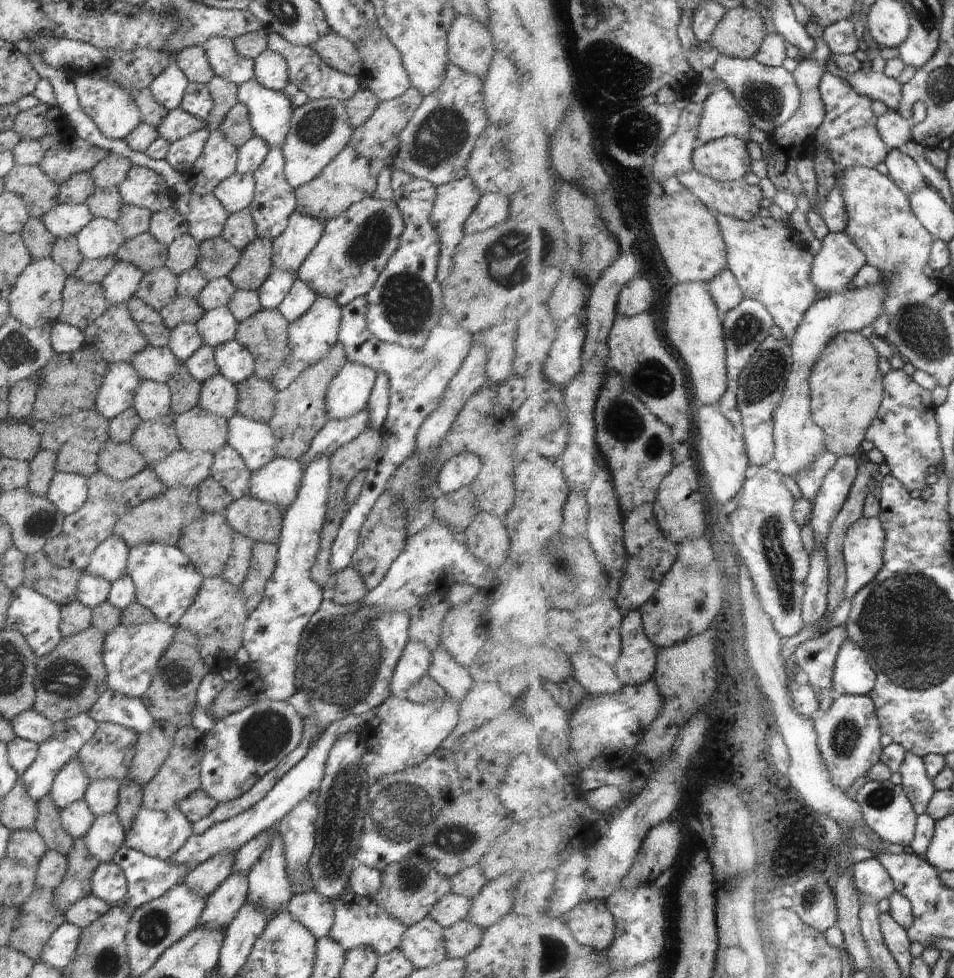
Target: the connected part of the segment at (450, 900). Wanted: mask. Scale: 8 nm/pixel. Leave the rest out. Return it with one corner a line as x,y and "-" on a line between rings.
450,892
436,901
429,912
429,917
435,920
443,929
447,929
456,922
466,920
469,910
470,899

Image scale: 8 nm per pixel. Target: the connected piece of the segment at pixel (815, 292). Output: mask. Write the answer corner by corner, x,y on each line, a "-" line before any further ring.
719,214
720,228
723,228
727,240
730,270
736,274
738,282
746,299
761,300
771,311
775,324
791,342
795,339
800,325
804,322
807,312
815,306
826,294
818,288
818,284
812,280
812,272
816,268
816,254
812,252
810,244
802,241
799,233
790,225
784,225
773,217
756,216
754,220
742,220
734,216

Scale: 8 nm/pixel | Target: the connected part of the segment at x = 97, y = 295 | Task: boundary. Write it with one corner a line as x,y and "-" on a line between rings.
70,275
62,291
62,310
57,321
83,329
95,323
112,305
100,283
86,284

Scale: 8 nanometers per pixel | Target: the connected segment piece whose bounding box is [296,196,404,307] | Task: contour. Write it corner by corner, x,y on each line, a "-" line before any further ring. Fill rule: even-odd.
373,196
354,203
340,216
325,223
324,232
297,270
297,278
316,293
346,306
372,290
384,266
398,248
404,232
402,212
393,200
376,200

